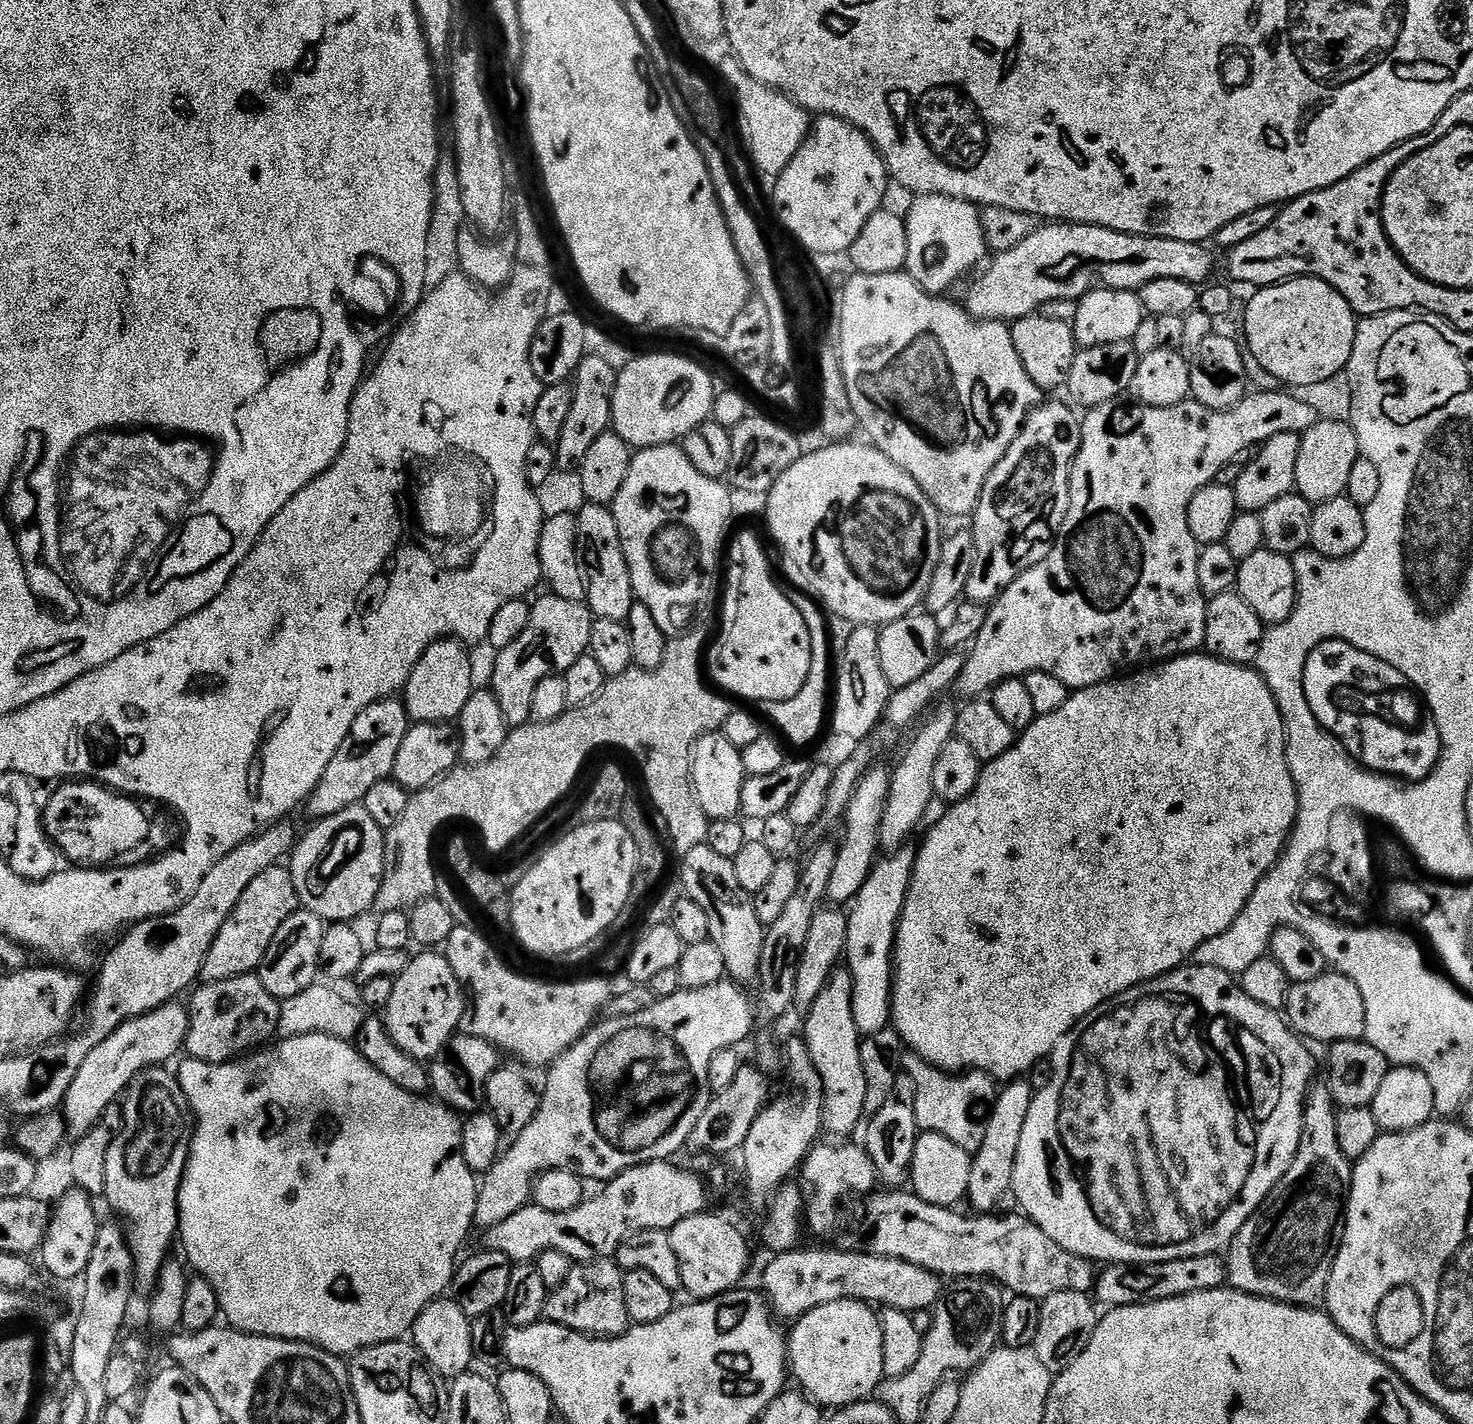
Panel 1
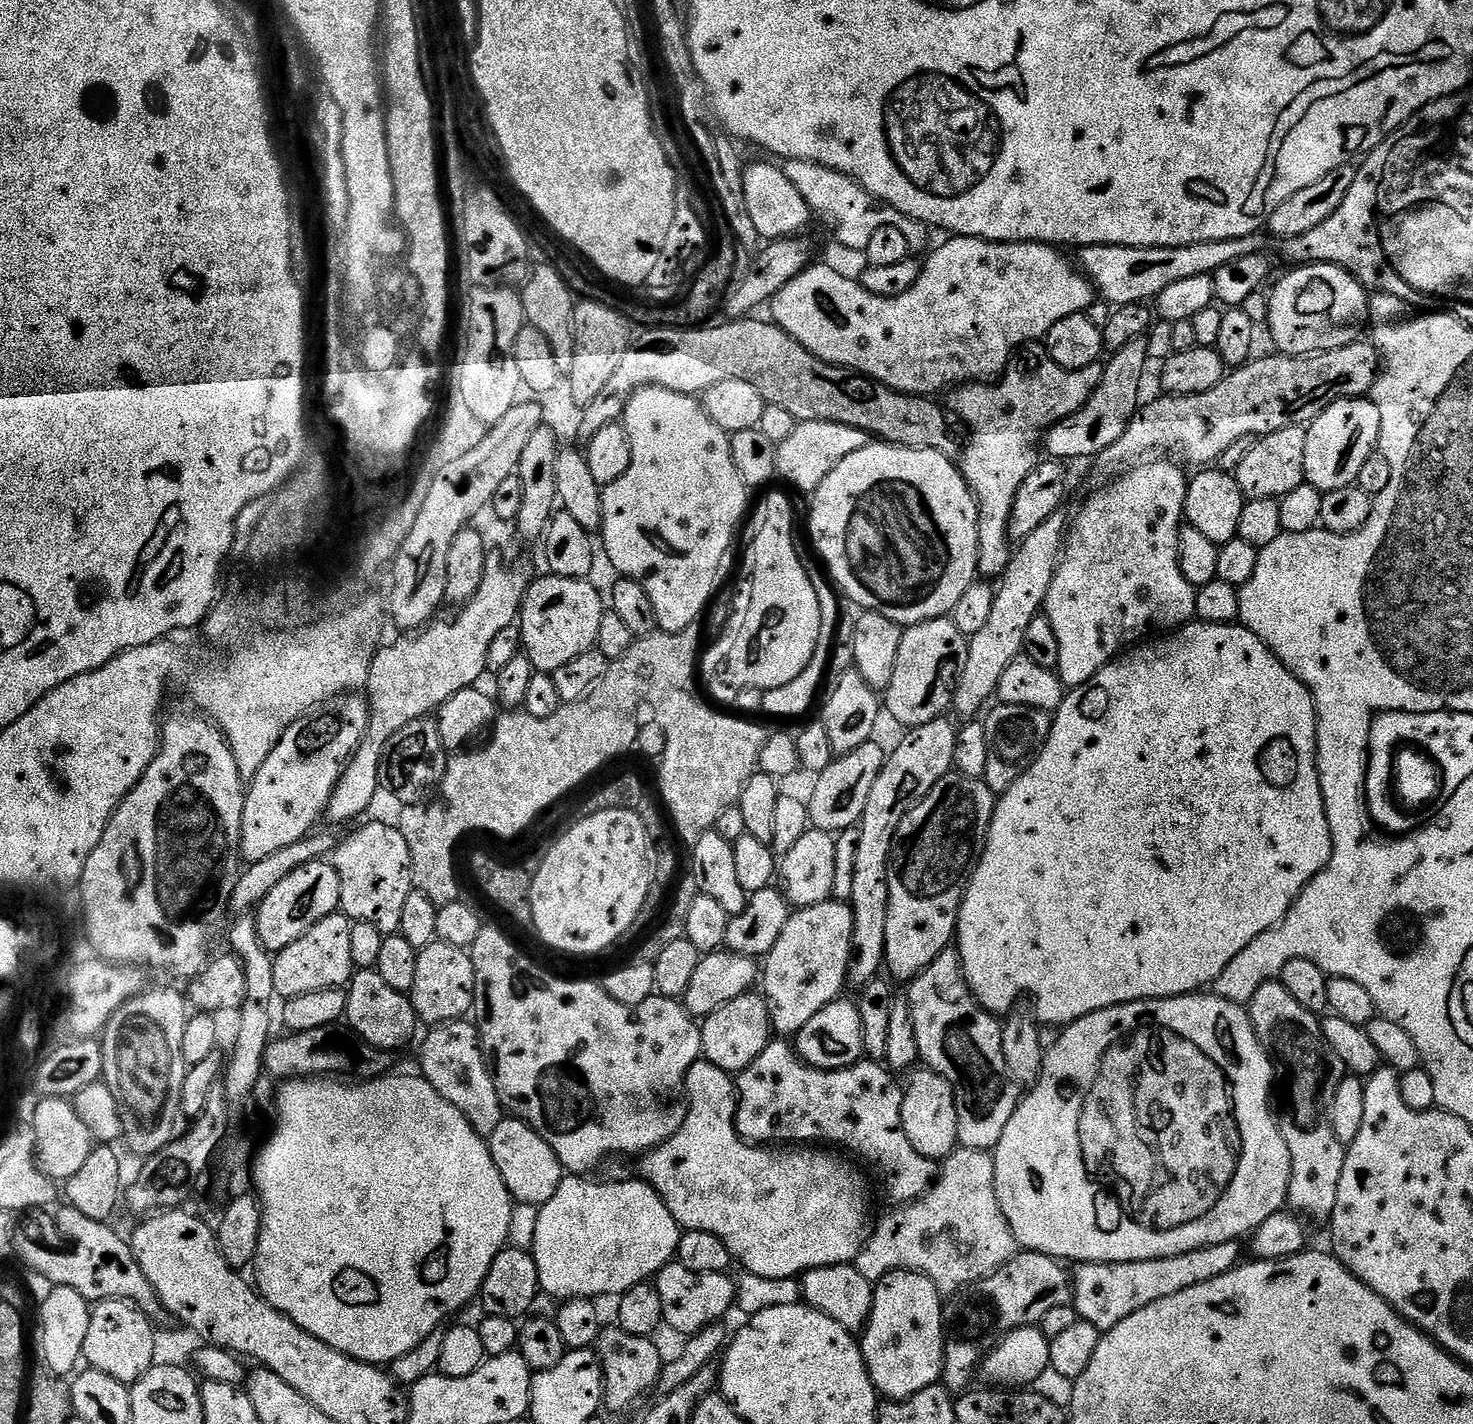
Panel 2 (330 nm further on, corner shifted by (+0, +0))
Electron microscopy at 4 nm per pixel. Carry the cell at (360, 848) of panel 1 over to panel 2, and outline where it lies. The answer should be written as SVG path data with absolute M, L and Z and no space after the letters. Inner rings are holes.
M364 824L357 832L349 834L345 840L341 839L331 853L330 862L336 868L340 883L340 906L349 920L361 920L374 926L379 932L396 934L400 931L402 922L402 906L406 898L414 890L412 883L412 859L410 846L406 846L406 838L400 833L399 827L388 824Z

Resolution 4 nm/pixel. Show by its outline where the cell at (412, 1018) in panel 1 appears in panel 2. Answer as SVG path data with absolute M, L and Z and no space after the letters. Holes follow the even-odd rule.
M439 942L419 949L419 953L418 970L410 993L419 1023L435 1026L465 1019L476 1002L476 979L471 955L458 946Z

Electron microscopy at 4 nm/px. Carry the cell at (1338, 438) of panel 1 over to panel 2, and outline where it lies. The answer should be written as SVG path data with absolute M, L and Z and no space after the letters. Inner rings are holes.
M1357 398L1354 400L1336 400L1322 415L1311 421L1306 428L1306 466L1304 467L1304 479L1320 492L1333 492L1343 488L1353 487L1366 463L1373 452L1377 451L1380 443L1380 415L1378 406L1371 399Z

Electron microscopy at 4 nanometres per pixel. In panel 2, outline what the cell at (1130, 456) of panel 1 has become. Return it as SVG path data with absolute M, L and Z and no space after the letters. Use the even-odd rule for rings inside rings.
M1171 463L1148 464L1126 473L1109 488L1094 493L1070 520L1062 559L1056 565L1042 609L1050 626L1054 626L1054 634L1058 634L1058 675L1065 689L1077 688L1094 678L1098 670L1121 655L1123 644L1132 646L1153 634L1164 634L1193 623L1196 589L1186 582L1180 569L1180 530L1189 477L1184 476L1185 469L1179 463Z

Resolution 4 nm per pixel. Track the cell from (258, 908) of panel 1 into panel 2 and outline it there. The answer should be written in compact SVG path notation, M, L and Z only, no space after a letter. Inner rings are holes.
M321 858L306 866L298 866L294 874L282 878L270 894L255 909L254 915L258 926L258 938L262 938L262 946L270 953L281 952L290 942L298 942L310 926L326 918L340 906L340 883L335 866L327 859Z

